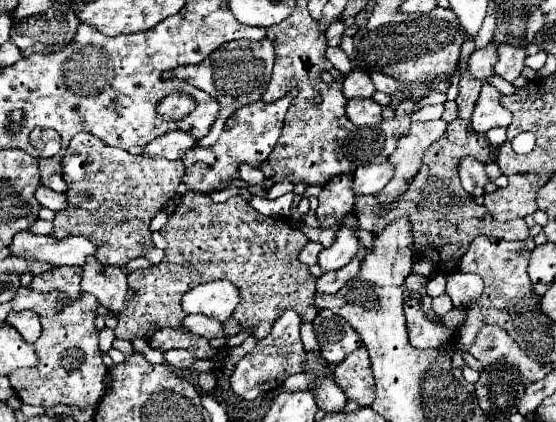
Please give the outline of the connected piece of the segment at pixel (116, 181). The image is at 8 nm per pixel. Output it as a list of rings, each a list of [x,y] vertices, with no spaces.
[[[81,132],[65,150],[63,174],[69,184],[69,210],[57,212],[51,236],[85,236],[99,248],[101,264],[125,266],[153,246],[149,224],[165,200],[175,196],[185,166],[181,160],[131,156],[121,148],[103,144],[89,132]]]

